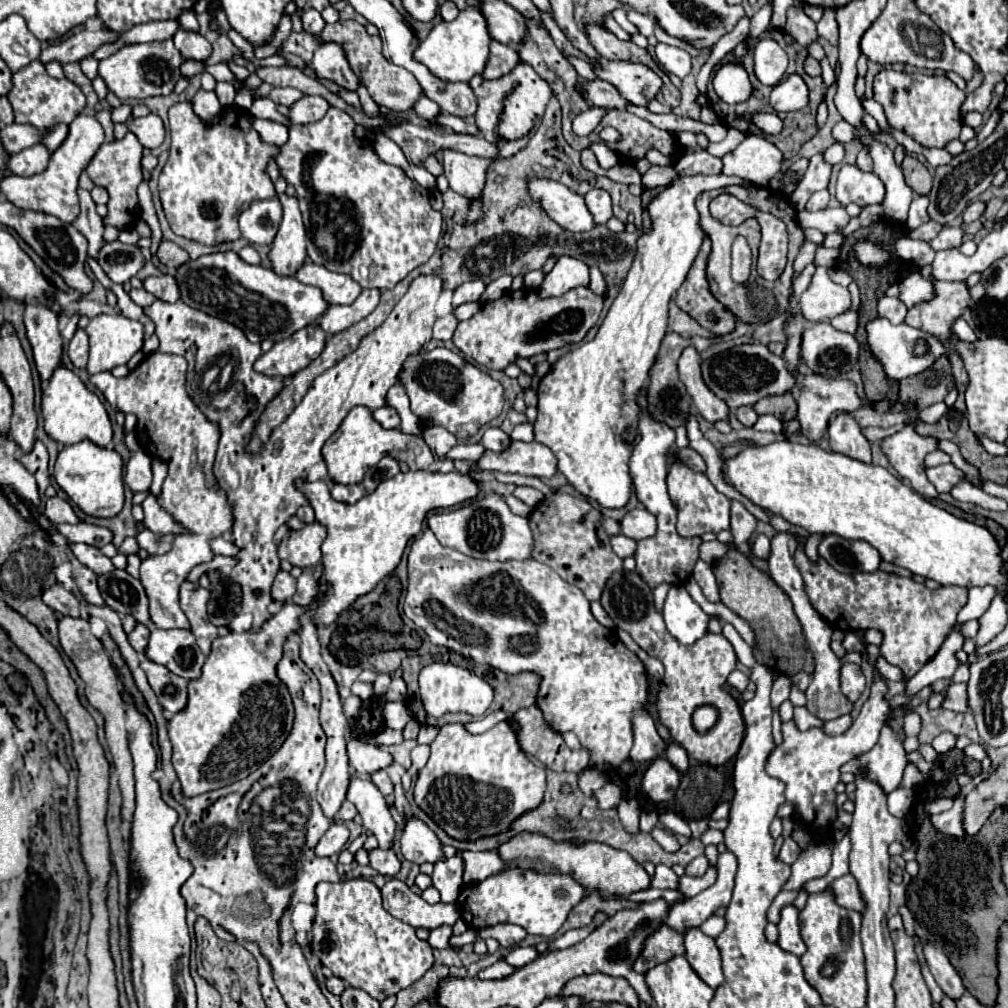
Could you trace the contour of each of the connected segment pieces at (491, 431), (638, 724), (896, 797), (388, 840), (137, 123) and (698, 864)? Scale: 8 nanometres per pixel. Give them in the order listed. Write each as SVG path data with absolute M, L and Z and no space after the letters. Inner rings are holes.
M488 427L482 435L482 445L490 451L504 451L510 445L510 437L500 429L500 427Z
M636 711L632 717L632 725L634 725L634 747L630 751L630 759L652 761L654 757L662 757L666 743L656 733L652 717L644 711Z
M898 787L894 793L888 795L888 811L894 817L904 817L912 807L912 801L914 801L914 791L906 787Z
M352 777L346 799L356 805L358 813L362 815L364 827L378 837L378 845L382 849L388 849L392 845L396 821L392 819L380 789L370 779Z
M150 113L146 117L138 117L138 119L130 119L128 121L128 129L138 137L138 141L148 147L148 149L156 149L162 145L164 141L164 123L158 115Z
M700 855L700 857L696 857L692 863L686 865L686 875L690 875L690 877L702 877L708 867L710 867L710 865L708 865L708 859L706 859L704 855Z

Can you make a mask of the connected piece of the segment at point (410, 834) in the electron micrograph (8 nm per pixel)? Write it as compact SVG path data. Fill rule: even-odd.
M418 817L404 819L400 849L402 849L402 855L414 863L424 863L424 861L436 863L436 861L444 859L438 837Z

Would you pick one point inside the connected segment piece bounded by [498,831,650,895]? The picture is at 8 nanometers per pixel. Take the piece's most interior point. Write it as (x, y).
(596, 866)

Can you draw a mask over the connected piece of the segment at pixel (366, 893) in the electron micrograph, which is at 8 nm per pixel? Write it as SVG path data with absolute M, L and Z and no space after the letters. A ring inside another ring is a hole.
M348 879L338 883L318 883L316 885L316 917L312 923L312 943L310 949L320 957L320 963L340 979L344 979L350 987L366 991L372 999L384 1001L390 995L410 987L418 981L432 965L434 965L434 949L428 941L416 937L414 927L392 917L382 907L380 889L370 879Z

